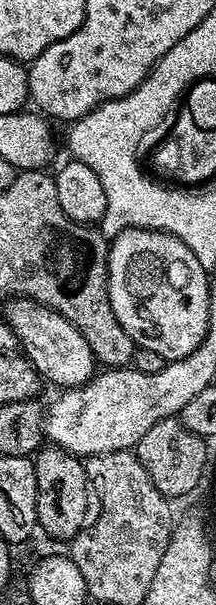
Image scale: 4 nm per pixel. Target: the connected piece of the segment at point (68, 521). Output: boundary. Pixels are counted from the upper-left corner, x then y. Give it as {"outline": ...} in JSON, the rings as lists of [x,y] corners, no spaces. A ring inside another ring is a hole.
{"outline":[[[57,445],[43,446],[33,460],[38,482],[38,527],[46,530],[54,539],[69,541],[86,526],[92,511],[92,488],[86,480],[86,464],[79,456]]]}

